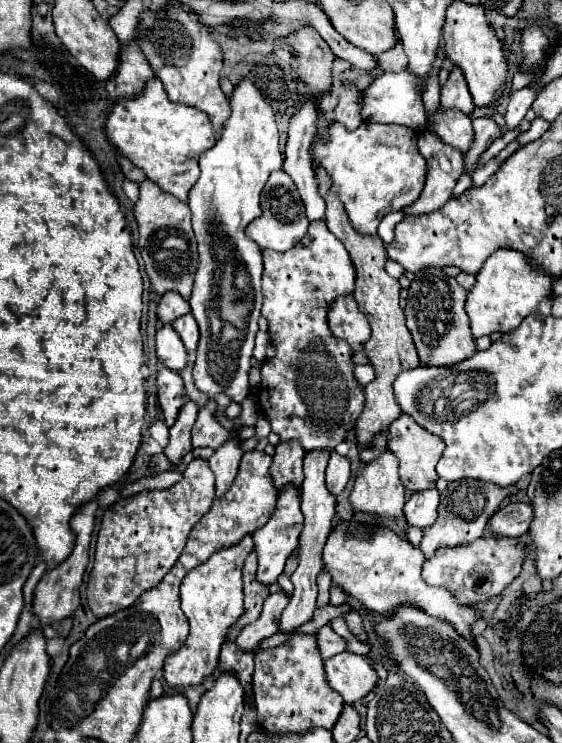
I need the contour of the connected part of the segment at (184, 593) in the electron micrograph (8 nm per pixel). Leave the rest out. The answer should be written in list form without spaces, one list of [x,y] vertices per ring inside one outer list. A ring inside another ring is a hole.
[[[245,536],[239,544],[231,548],[221,548],[211,554],[205,564],[193,568],[181,584],[181,610],[189,620],[189,636],[177,652],[169,652],[163,674],[171,688],[199,686],[207,676],[211,676],[219,664],[219,650],[227,638],[229,628],[243,616],[243,580],[241,566],[253,548],[253,538]]]

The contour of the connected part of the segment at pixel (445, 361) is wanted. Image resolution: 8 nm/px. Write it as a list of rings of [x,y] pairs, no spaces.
[[[423,268],[415,274],[407,294],[407,328],[417,346],[419,358],[427,366],[451,366],[469,358],[477,346],[469,328],[469,318],[465,312],[467,290],[457,284],[455,278],[447,276],[443,268]]]

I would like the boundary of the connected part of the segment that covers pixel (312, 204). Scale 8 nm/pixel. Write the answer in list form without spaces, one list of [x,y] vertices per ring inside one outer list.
[[[305,98],[299,104],[299,108],[295,110],[291,124],[289,124],[289,138],[287,138],[287,146],[285,146],[285,164],[283,164],[283,170],[291,176],[291,180],[295,182],[295,186],[301,194],[309,222],[325,220],[325,200],[317,192],[317,180],[315,180],[315,172],[311,168],[311,154],[309,154],[309,146],[311,146],[311,140],[315,136],[317,114],[319,114],[319,110],[317,110],[317,104],[313,98]]]

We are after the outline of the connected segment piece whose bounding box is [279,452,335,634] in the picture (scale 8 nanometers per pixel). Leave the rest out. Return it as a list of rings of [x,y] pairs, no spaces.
[[[309,452],[303,460],[305,480],[303,480],[303,492],[301,492],[301,512],[303,512],[305,520],[303,520],[303,532],[301,532],[301,538],[299,538],[299,566],[291,574],[291,582],[293,582],[295,590],[293,590],[291,602],[283,610],[283,616],[281,616],[281,622],[279,622],[279,632],[285,632],[285,634],[295,632],[301,624],[309,622],[313,612],[315,612],[317,574],[323,568],[321,550],[323,550],[325,540],[329,536],[331,518],[335,514],[335,496],[331,496],[331,492],[325,488],[327,460],[329,460],[329,452]]]

